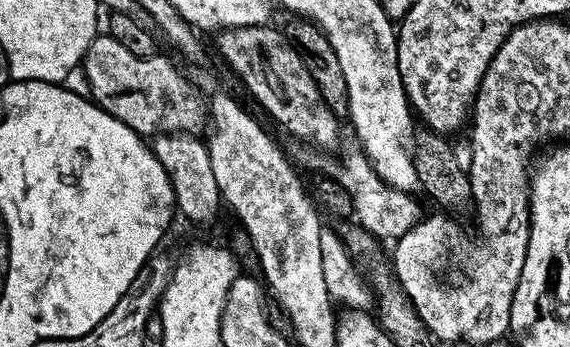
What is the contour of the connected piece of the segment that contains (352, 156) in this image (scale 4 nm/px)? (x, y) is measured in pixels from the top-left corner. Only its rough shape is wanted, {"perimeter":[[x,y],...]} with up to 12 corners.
{"perimeter":[[363,150],[302,161],[350,192],[355,220],[397,241],[421,220],[414,195],[381,180]]}

